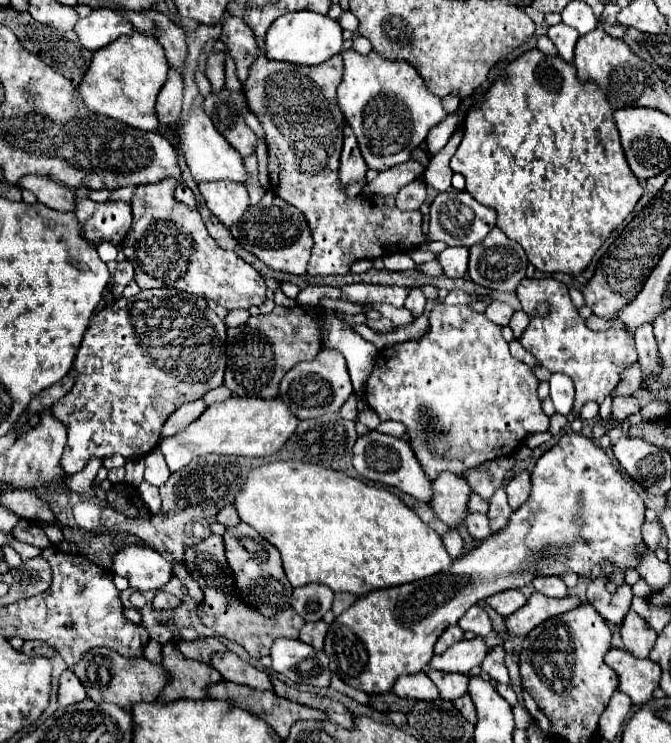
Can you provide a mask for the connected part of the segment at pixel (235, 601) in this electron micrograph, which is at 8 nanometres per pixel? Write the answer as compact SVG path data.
M210 534L208 538L200 540L198 544L186 548L184 566L190 572L190 576L200 584L200 588L204 592L204 600L198 606L198 616L200 616L204 626L208 626L216 632L216 636L224 636L224 638L240 644L256 660L270 654L272 642L276 638L284 636L284 632L280 632L280 630L294 630L292 636L286 636L286 638L298 638L298 630L304 626L304 620L292 608L276 618L264 618L260 612L246 606L238 598L238 594L234 590L234 580L230 576L230 566L228 566L226 556L224 556L222 536Z

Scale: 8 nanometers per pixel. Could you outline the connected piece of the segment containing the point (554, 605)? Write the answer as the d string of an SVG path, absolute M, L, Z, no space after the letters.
M534 592L520 610L506 616L506 630L512 636L526 636L530 630L534 630L544 620L570 612L570 610L578 608L580 604L582 604L582 600L578 596L546 598L544 594Z

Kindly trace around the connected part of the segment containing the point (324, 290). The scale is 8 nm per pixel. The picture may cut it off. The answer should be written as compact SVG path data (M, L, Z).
M306 286L300 290L298 294L298 302L300 304L318 304L322 296L330 296L330 298L340 298L340 288L332 288L332 286Z

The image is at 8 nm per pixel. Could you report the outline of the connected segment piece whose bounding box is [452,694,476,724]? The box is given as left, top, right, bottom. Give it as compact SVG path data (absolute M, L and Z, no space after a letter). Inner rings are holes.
M464 694L462 698L456 698L454 702L452 702L456 708L458 708L458 712L468 720L468 722L476 722L476 708L474 708L474 702L472 702L472 698L468 696L468 694Z

